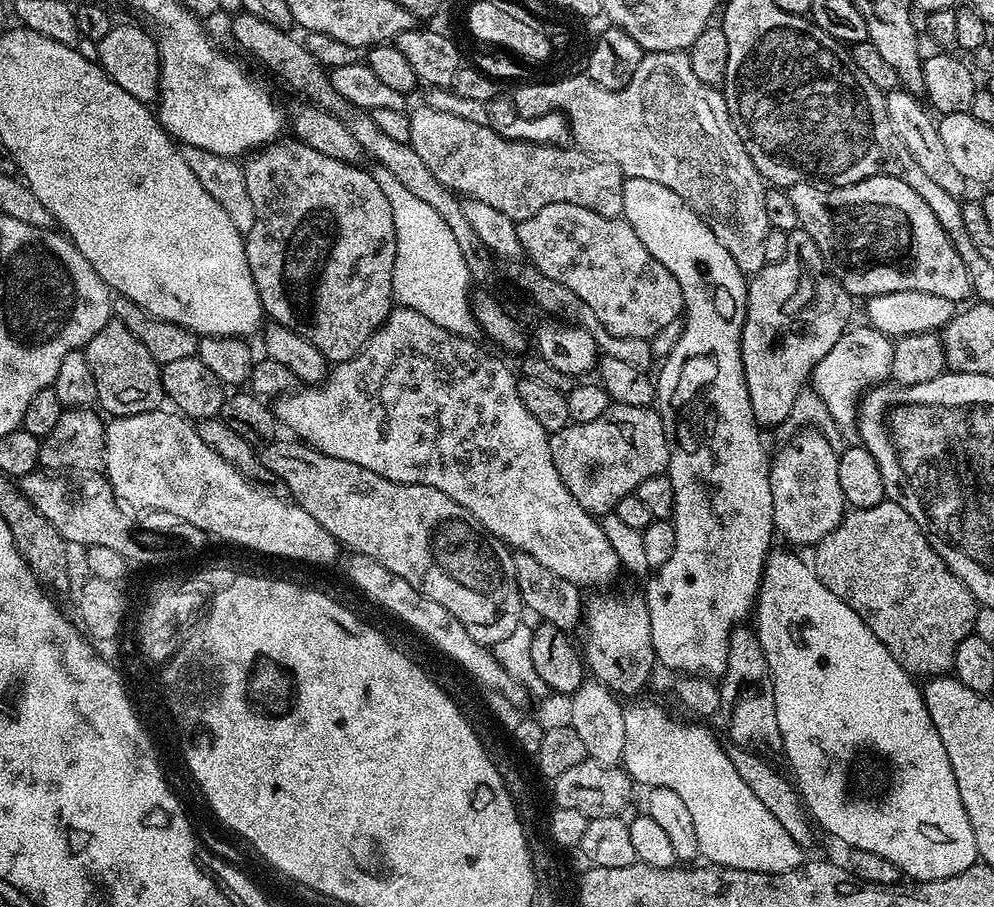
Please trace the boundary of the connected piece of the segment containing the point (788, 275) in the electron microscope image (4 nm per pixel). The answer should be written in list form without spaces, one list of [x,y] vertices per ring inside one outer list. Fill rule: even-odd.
[[[803,242],[791,249],[788,255],[775,267],[768,266],[762,274],[748,280],[748,301],[744,325],[740,335],[742,366],[746,378],[746,390],[750,394],[750,406],[754,410],[757,425],[772,428],[789,419],[791,407],[799,392],[809,383],[813,368],[830,353],[834,344],[850,327],[854,298],[832,275],[818,246]]]

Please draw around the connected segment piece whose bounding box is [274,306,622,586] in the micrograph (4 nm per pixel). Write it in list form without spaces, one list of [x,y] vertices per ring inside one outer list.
[[[393,307],[386,322],[372,335],[365,348],[354,358],[341,360],[329,371],[324,381],[311,386],[297,387],[296,391],[289,392],[277,399],[274,411],[277,421],[288,428],[292,428],[291,435],[299,438],[303,443],[312,445],[322,454],[330,458],[342,458],[346,462],[354,462],[366,470],[374,470],[382,478],[390,478],[390,482],[399,484],[421,484],[422,486],[434,486],[434,490],[442,490],[458,506],[470,510],[470,514],[477,520],[487,532],[493,532],[505,544],[513,549],[529,552],[546,570],[554,570],[562,578],[566,578],[577,586],[584,584],[600,584],[596,586],[608,586],[619,572],[622,565],[618,554],[614,552],[614,546],[610,546],[610,538],[606,538],[601,521],[594,518],[593,513],[586,511],[580,503],[566,490],[562,478],[552,461],[550,446],[548,445],[550,434],[542,427],[522,406],[522,398],[518,398],[518,386],[516,385],[517,373],[512,373],[496,356],[491,356],[484,348],[476,345],[475,339],[467,336],[459,336],[426,318],[426,314],[418,314],[418,310]]]

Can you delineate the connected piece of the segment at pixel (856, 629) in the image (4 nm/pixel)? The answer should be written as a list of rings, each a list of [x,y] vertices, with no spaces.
[[[779,550],[769,552],[760,579],[760,594],[756,597],[756,605],[758,616],[760,612],[760,628],[758,627],[760,645],[766,654],[766,662],[770,666],[770,674],[774,682],[778,730],[784,743],[782,755],[788,759],[788,764],[792,767],[791,779],[809,817],[820,828],[824,827],[834,839],[841,840],[844,846],[870,850],[870,854],[882,854],[886,862],[894,862],[894,866],[898,866],[905,877],[913,880],[946,878],[977,863],[978,853],[974,842],[974,830],[962,806],[962,794],[958,794],[958,782],[950,766],[950,754],[946,754],[946,746],[942,746],[942,738],[926,710],[921,685],[917,683],[912,673],[907,672],[896,661],[894,654],[890,654],[886,646],[882,646],[880,639],[868,629],[866,622],[862,622],[862,618],[858,618],[854,610],[850,610],[850,606],[846,606],[846,602],[842,602],[837,596],[832,596],[830,590],[822,586],[822,582],[816,577],[813,565],[809,561],[807,564],[806,561],[799,560],[792,552],[779,552]]]

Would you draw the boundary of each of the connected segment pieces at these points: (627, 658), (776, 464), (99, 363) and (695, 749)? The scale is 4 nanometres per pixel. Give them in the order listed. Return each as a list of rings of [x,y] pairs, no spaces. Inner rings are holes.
[[[600,590],[597,596],[588,596],[584,605],[582,617],[582,633],[584,632],[584,644],[582,643],[582,659],[587,671],[595,679],[607,686],[617,697],[636,696],[648,684],[652,676],[652,667],[657,667],[656,651],[652,645],[650,634],[650,614],[648,604],[644,601],[644,592],[628,592],[625,596],[619,596],[612,590]]]
[[[800,430],[797,431],[797,436],[793,438],[789,444],[784,444],[780,448],[780,453],[773,455],[770,460],[770,467],[768,473],[770,474],[770,494],[772,495],[772,501],[774,502],[774,518],[772,523],[774,525],[775,531],[780,532],[789,540],[792,544],[809,544],[809,546],[815,546],[819,544],[822,538],[826,538],[826,534],[830,534],[830,530],[834,530],[836,527],[843,522],[846,515],[846,505],[844,503],[844,495],[842,494],[842,485],[838,482],[838,462],[840,457],[838,455],[837,449],[832,449],[832,444],[823,436],[820,432],[806,432],[810,430]]]
[[[111,319],[90,338],[90,342],[84,345],[82,351],[86,354],[86,362],[90,362],[90,371],[94,374],[94,386],[96,387],[96,399],[99,407],[103,409],[109,417],[133,416],[134,414],[146,414],[147,412],[157,411],[161,407],[160,403],[165,403],[166,397],[162,378],[160,377],[161,365],[122,326],[118,319]]]
[[[636,704],[627,709],[626,746],[622,767],[637,785],[648,788],[669,788],[688,804],[690,818],[694,818],[696,848],[705,856],[705,861],[721,864],[738,870],[759,872],[785,872],[794,870],[806,859],[805,849],[796,844],[794,838],[782,828],[778,818],[766,810],[754,791],[739,779],[734,765],[725,752],[725,745],[719,744],[704,728],[686,728],[671,720],[656,704]]]

